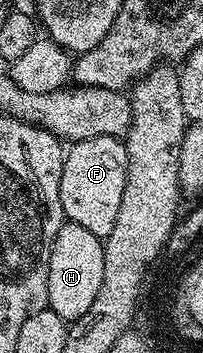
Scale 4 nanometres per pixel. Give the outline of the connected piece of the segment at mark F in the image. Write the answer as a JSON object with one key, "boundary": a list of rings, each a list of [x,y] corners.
{"boundary":[[[97,137],[73,142],[65,150],[60,175],[60,207],[66,221],[76,223],[92,235],[105,239],[112,235],[120,198],[126,182],[126,147],[119,138]]]}

